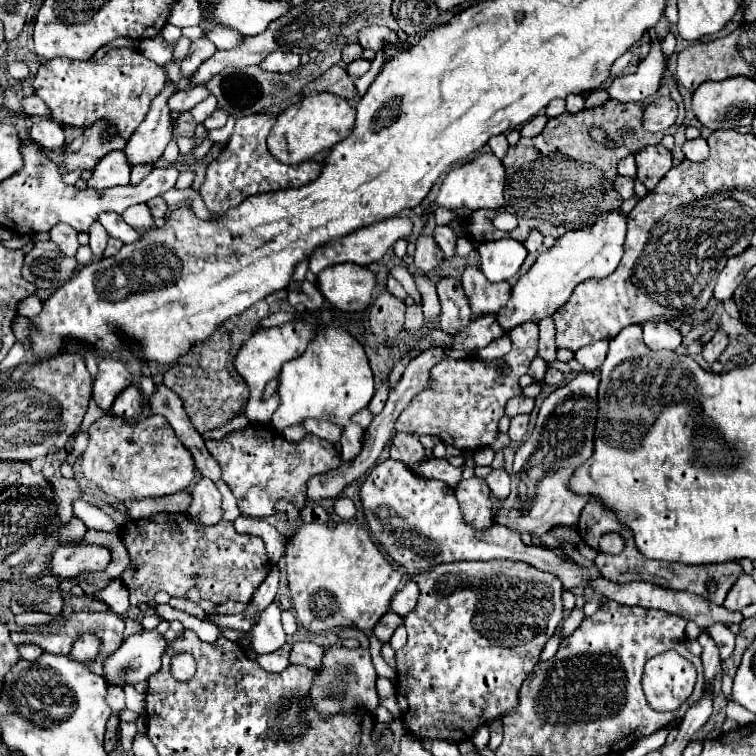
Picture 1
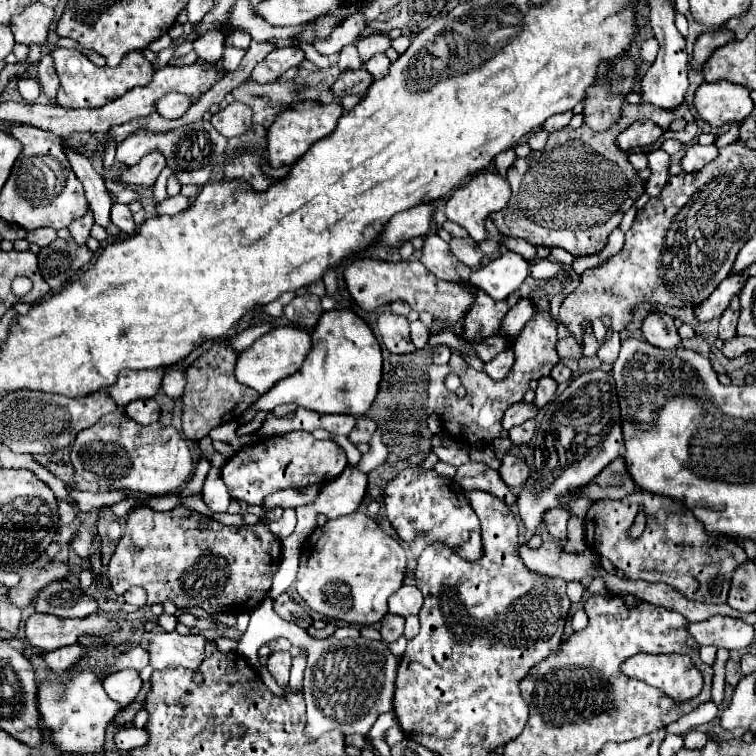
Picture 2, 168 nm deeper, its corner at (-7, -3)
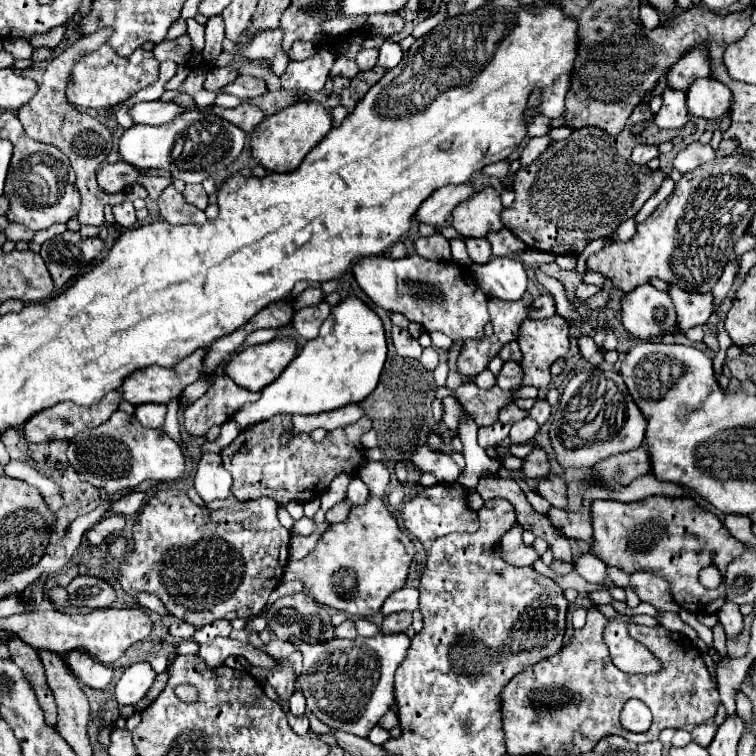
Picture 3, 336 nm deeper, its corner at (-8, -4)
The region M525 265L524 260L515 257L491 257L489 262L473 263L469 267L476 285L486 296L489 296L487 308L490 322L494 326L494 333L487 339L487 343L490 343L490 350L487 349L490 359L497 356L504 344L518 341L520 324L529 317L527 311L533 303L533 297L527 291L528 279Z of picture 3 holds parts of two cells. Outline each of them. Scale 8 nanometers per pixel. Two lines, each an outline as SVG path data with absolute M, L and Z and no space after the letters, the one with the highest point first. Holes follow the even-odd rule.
M491 257L484 264L473 263L473 280L486 296L515 302L527 292L526 262L515 257Z
M528 291L515 302L489 297L487 308L494 333L487 339L487 343L490 343L488 358L497 356L504 344L518 341L520 324L529 317L527 311L532 303L533 297Z

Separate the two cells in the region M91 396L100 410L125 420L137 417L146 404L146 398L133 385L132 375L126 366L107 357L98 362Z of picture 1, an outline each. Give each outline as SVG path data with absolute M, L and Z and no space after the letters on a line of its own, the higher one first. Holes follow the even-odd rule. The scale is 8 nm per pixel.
M102 358L93 377L91 396L100 410L111 413L116 396L130 385L133 385L132 375L121 361Z
M135 385L124 388L112 403L111 415L125 420L134 419L142 413L146 404L141 390Z

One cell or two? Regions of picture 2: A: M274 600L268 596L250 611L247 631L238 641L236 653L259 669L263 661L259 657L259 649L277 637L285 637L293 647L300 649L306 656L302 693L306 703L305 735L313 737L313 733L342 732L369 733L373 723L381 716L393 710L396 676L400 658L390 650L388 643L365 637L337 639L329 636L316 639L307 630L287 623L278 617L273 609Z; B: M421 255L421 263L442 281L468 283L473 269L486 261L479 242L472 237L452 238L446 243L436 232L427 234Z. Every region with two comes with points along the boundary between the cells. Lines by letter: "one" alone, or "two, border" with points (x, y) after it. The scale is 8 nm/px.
A: one
B: two, border (449, 243), (450, 250), (472, 269)

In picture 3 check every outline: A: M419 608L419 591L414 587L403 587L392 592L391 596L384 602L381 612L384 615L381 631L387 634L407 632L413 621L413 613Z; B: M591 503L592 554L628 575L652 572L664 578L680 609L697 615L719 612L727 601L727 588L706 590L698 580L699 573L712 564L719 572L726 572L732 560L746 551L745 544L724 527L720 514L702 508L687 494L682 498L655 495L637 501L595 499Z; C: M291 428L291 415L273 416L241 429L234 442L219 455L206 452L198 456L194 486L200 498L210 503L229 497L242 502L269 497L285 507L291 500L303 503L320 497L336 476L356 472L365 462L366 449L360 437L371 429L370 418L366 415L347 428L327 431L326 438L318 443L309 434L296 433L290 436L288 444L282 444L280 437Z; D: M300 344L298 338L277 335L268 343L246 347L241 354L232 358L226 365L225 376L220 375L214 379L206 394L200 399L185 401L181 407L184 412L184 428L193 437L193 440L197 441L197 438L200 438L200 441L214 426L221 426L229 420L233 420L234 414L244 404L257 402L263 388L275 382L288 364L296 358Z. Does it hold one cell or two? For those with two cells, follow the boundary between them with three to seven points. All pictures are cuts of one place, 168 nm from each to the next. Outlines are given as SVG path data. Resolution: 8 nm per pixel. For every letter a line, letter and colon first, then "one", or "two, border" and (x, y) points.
A: two, border (413, 612), (407, 610), (395, 611), (385, 617)
B: one
C: two, border (219, 454), (220, 462), (232, 479), (230, 487), (230, 494), (232, 496)
D: two, border (225, 375), (228, 375), (245, 389), (260, 392)

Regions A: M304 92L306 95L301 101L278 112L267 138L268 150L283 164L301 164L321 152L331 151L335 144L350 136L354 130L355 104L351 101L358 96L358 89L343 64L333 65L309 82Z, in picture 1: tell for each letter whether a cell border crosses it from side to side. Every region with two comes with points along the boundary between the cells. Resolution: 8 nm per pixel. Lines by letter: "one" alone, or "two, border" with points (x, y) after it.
A: two, border (306, 94), (311, 92), (330, 92), (350, 101)

